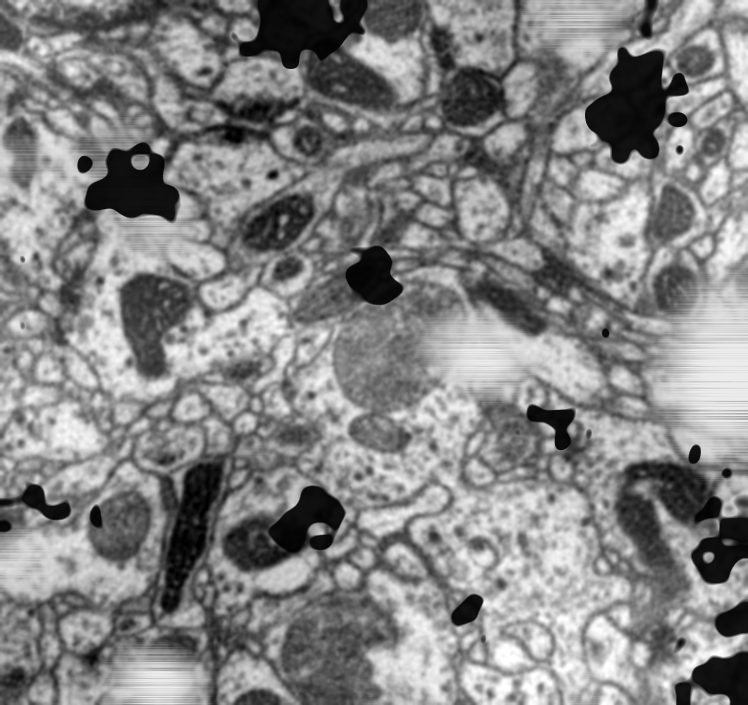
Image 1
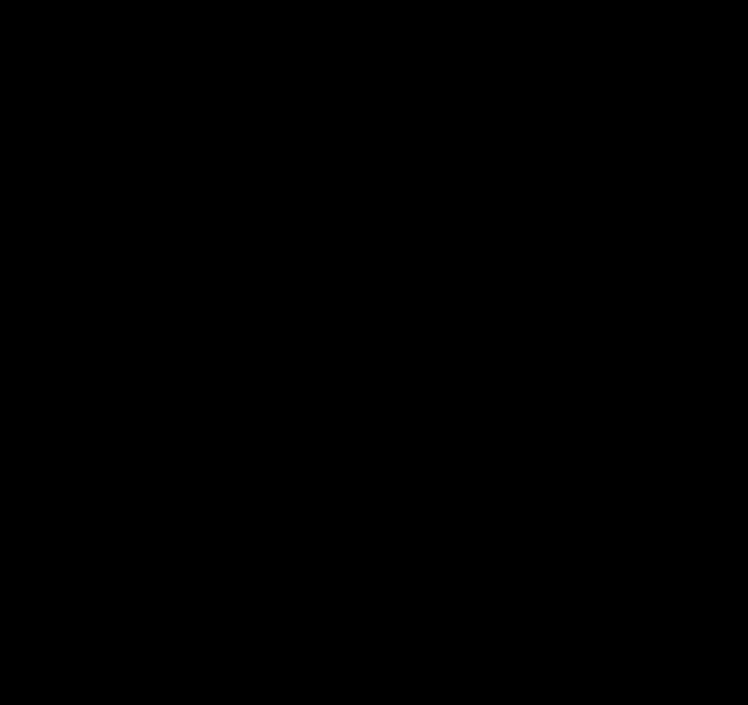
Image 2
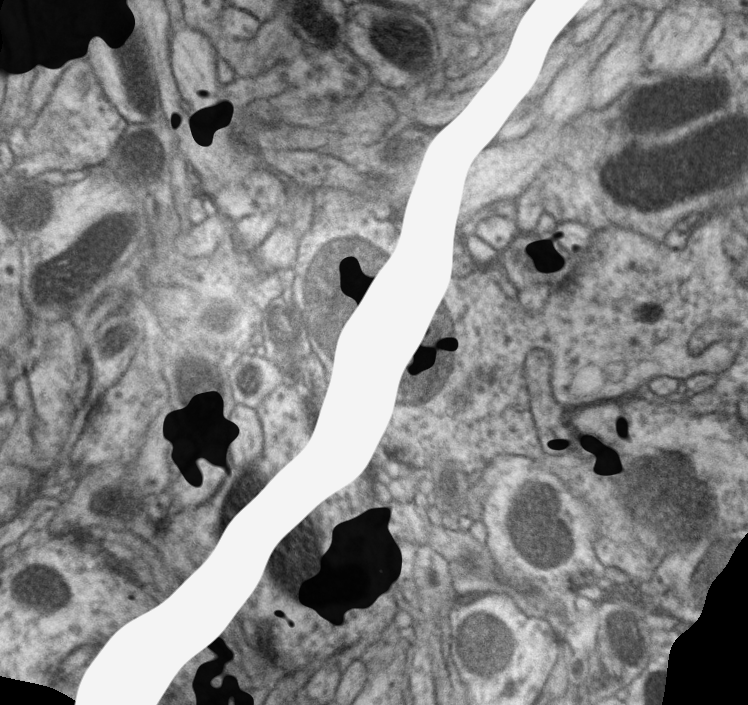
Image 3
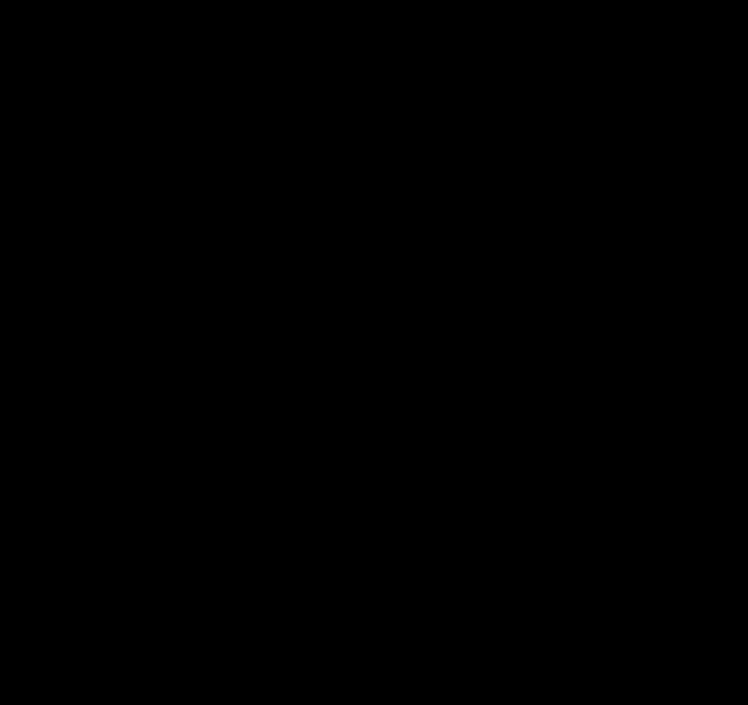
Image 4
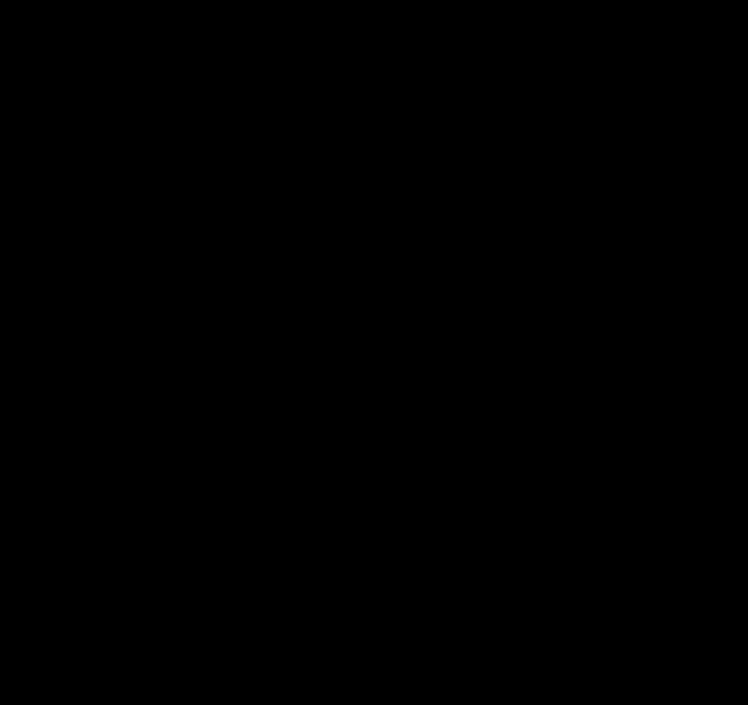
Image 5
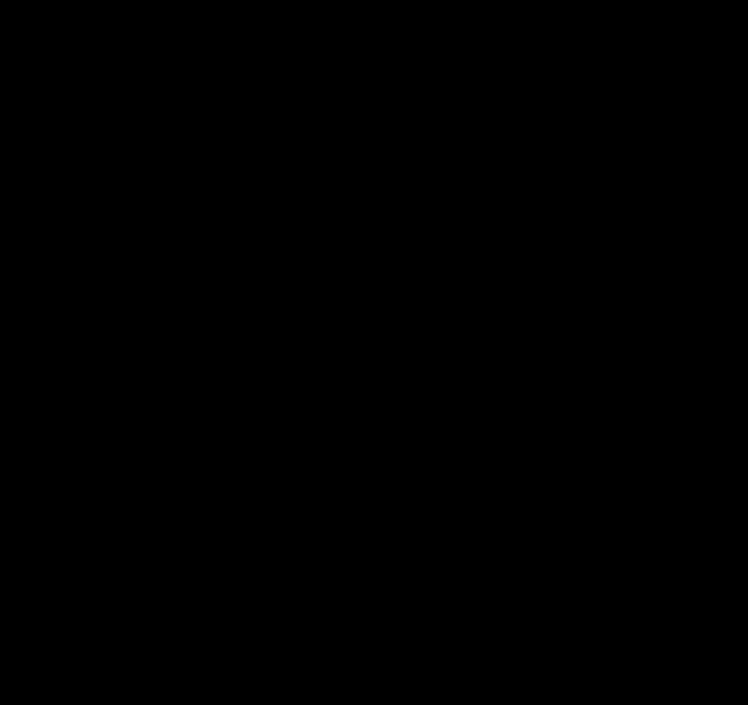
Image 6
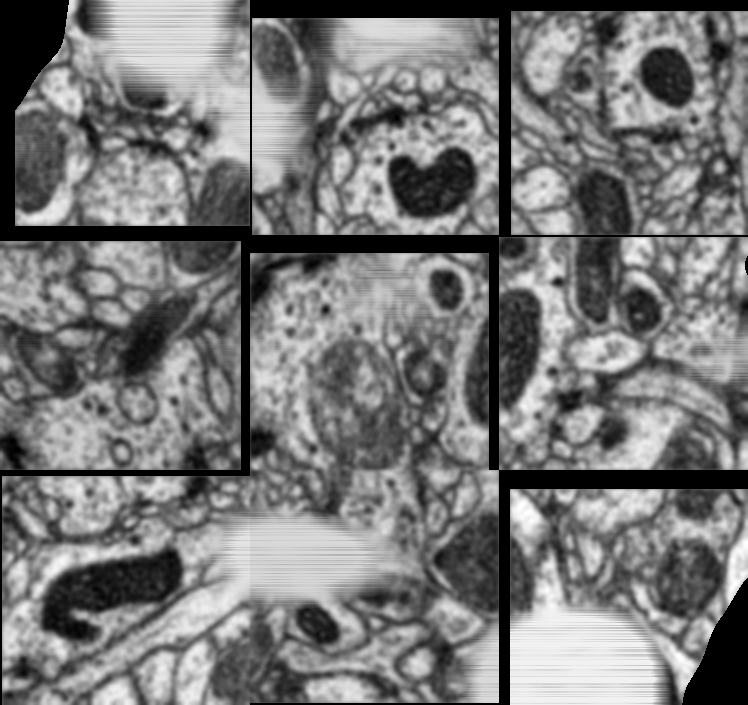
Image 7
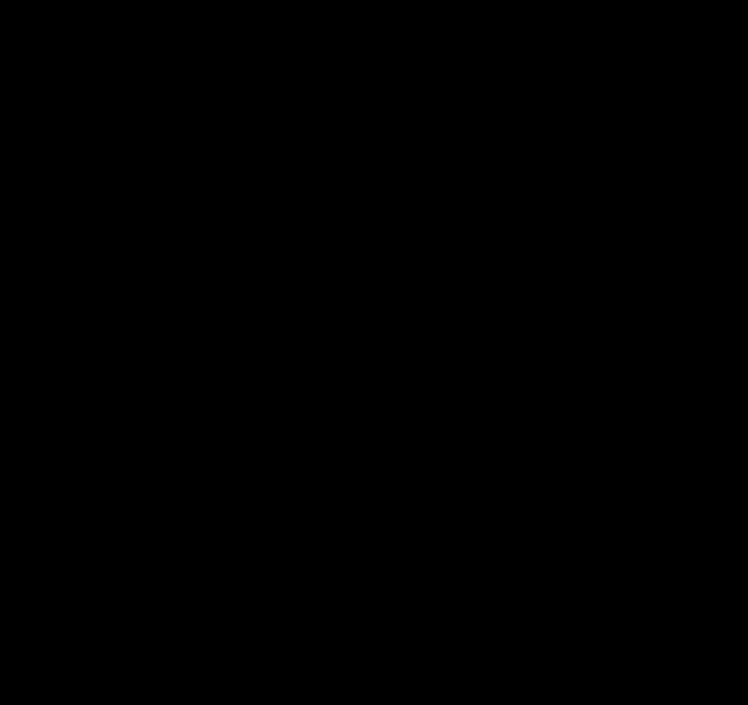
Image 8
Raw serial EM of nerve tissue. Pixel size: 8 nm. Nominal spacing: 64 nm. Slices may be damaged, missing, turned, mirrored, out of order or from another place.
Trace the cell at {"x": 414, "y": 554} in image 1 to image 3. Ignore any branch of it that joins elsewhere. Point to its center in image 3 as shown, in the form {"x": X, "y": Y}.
{"x": 603, "y": 418}

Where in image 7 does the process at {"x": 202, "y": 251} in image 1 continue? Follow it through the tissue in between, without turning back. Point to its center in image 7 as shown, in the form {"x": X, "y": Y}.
{"x": 544, "y": 187}

